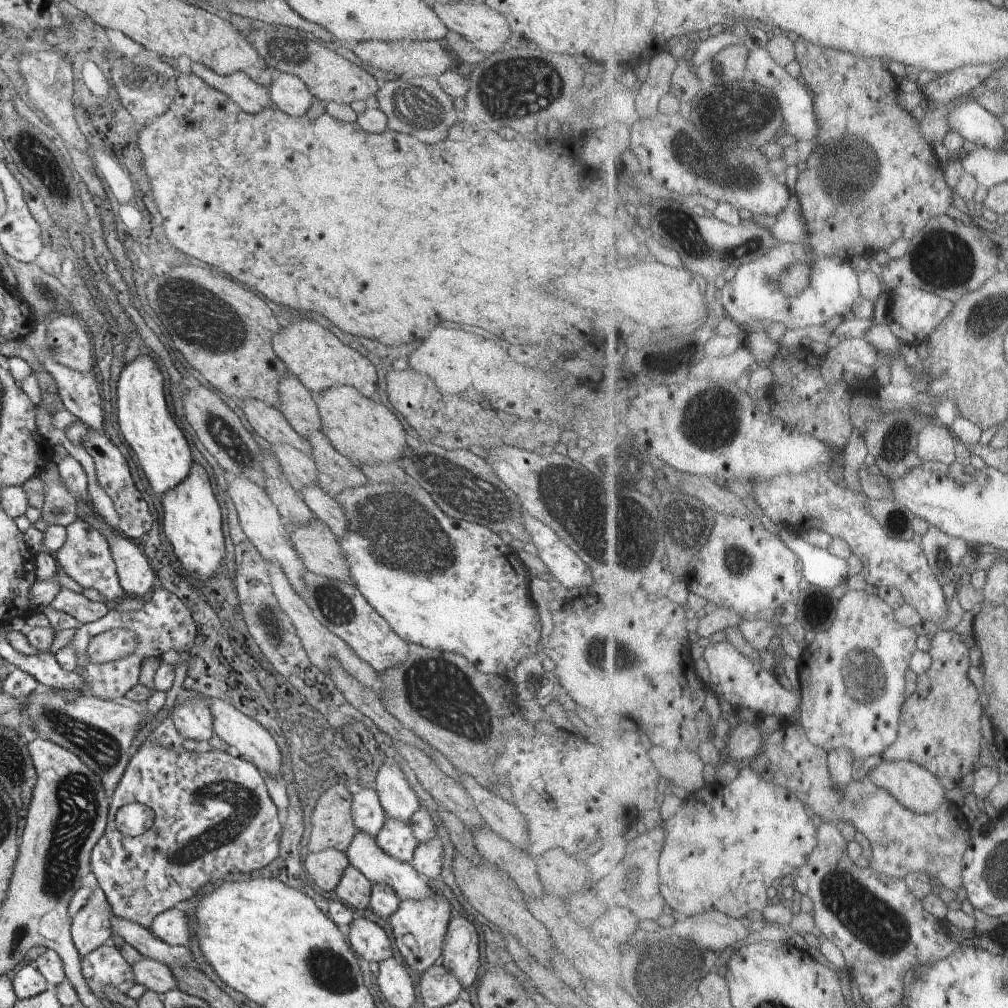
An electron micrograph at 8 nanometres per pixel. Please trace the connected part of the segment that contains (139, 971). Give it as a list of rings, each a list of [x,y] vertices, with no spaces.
[[[142,955],[142,958],[131,968],[136,983],[146,986],[148,991],[154,991],[164,996],[166,992],[179,988],[178,982],[167,964]]]

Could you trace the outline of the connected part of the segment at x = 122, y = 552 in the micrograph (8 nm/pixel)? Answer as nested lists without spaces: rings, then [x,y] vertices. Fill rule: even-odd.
[[[116,531],[113,533],[115,533],[115,535],[112,536],[112,538],[108,538],[107,543],[109,544],[109,549],[111,550],[122,588],[129,596],[147,598],[150,595],[152,586],[154,586],[154,582],[156,582],[156,576],[148,563],[146,554],[143,552],[141,546],[135,546],[122,534],[116,534]]]

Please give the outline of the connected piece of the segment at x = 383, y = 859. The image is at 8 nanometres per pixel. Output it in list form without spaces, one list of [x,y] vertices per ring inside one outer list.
[[[357,830],[352,842],[347,848],[347,857],[350,865],[355,866],[368,880],[373,884],[388,884],[392,886],[398,894],[400,901],[408,900],[408,898],[430,898],[432,890],[426,885],[425,879],[416,872],[411,863],[403,863],[394,857],[387,855],[376,842],[376,838],[368,836],[366,832]]]

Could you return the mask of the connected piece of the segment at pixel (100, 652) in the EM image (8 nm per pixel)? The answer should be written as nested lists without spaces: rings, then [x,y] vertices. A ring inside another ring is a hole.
[[[131,629],[107,630],[90,639],[86,650],[92,664],[102,664],[130,656],[138,648],[138,636]]]

